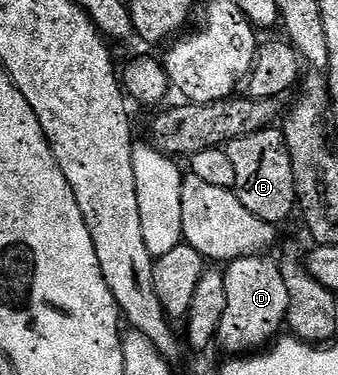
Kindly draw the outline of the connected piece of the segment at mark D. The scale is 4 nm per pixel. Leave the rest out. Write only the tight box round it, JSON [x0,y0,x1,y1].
[216,254,288,354]

